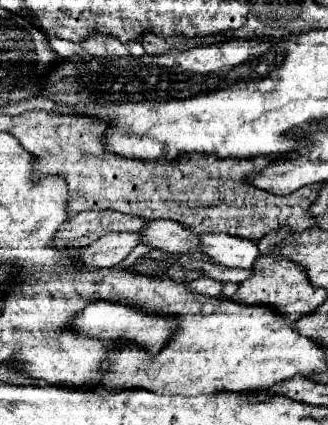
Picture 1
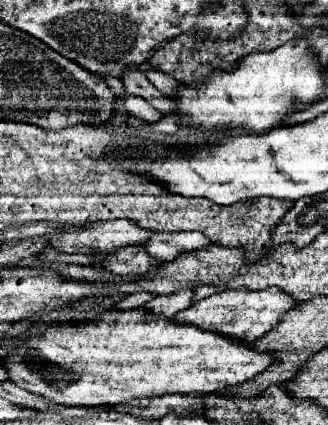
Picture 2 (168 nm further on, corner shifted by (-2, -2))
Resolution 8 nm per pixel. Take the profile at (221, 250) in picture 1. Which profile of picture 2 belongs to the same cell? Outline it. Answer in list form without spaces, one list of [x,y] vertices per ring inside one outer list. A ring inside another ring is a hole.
[[[190,231],[190,233],[154,233],[140,247],[150,255],[158,257],[160,261],[164,261],[174,259],[178,253],[202,249],[206,245],[210,245],[210,241],[202,233]]]

